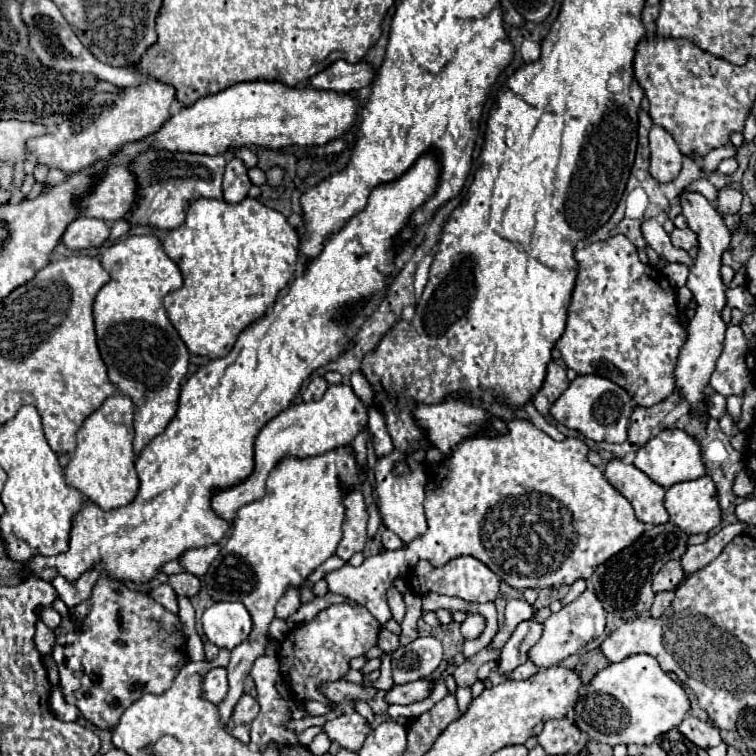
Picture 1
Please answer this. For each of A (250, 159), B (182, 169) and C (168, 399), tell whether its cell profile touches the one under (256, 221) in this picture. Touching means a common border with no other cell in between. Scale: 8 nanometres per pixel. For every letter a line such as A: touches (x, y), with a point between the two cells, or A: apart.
A: apart
B: touches (189, 206)
C: touches (169, 293)

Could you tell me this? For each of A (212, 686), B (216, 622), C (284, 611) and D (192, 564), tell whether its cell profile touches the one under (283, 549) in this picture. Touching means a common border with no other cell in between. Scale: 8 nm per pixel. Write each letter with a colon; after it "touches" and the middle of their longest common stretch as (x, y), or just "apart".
A: touches (227, 688)
B: touches (249, 615)
C: touches (282, 595)
D: touches (212, 561)

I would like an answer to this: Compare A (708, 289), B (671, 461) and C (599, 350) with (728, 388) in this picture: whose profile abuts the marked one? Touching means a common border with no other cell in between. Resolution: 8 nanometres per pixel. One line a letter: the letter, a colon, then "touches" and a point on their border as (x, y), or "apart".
A: touches (719, 355)
B: apart
C: apart

